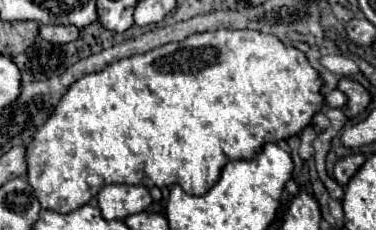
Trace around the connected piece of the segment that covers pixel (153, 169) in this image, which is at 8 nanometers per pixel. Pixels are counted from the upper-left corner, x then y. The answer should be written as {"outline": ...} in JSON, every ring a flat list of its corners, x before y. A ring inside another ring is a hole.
{"outline":[[219,29,219,31,205,31,205,33,195,33,183,39,181,43,169,43,163,47,157,47,149,53,121,59,109,67,105,67,101,73,89,73,75,81,69,91,63,95,59,101,57,109,45,121,45,125,35,133,33,141,27,145,27,181,33,185,37,199,43,209,57,211,57,213,71,213,73,209,79,209,89,203,91,197,99,193,103,185,111,183,125,183,125,185,145,185,145,187,169,187,169,185,181,185,187,193,191,195,205,195,221,177,221,169,235,159,253,159,257,153,263,149,265,143,277,143,277,141,287,141,291,137,299,137,303,129,307,129,313,121,313,115,319,113,325,105,325,97,321,95,321,75,317,69,313,69,305,57,303,51,295,47,283,45,277,37,261,33,261,31,229,31,229,29],[91,177,97,177,99,183,91,185]]}

